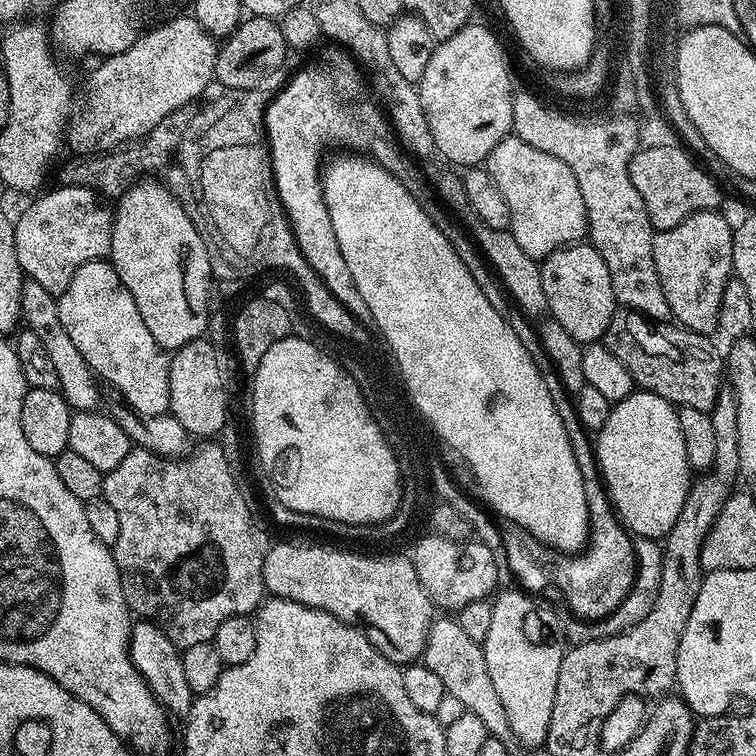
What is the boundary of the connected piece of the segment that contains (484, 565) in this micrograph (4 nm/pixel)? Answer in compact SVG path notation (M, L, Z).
M434 537L433 540L425 540L417 549L414 566L426 594L437 609L459 610L466 606L466 602L478 602L497 591L498 565L494 562L494 554L484 544Z

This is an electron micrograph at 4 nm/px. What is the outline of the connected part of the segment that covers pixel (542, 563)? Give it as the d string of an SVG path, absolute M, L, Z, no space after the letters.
M450 215L447 220L440 220L438 230L442 230L442 234L446 234L446 238L456 240L454 250L458 254L458 258L462 258L462 262L466 262L466 270L470 270L470 274L474 274L474 282L484 284L482 294L488 292L488 296L492 296L492 300L496 300L494 310L498 310L504 314L505 320L508 321L510 327L514 330L514 334L518 334L518 338L522 338L522 346L526 346L526 350L530 350L530 358L534 358L534 366L538 366L538 370L544 376L546 382L546 390L550 390L550 399L554 401L554 410L558 410L558 418L562 418L562 426L566 426L566 434L570 438L570 446L574 450L574 458L578 462L578 470L582 470L582 486L586 490L586 506L588 507L588 542L586 547L579 554L565 554L557 552L556 549L548 547L540 540L536 543L536 556L506 556L506 568L510 570L518 579L521 580L523 587L528 590L536 590L532 588L557 588L561 592L563 603L568 605L568 611L573 616L579 616L581 620L598 621L611 614L617 606L626 598L626 594L630 594L632 583L636 577L636 555L634 554L634 546L632 545L632 536L627 528L624 527L619 516L616 515L616 509L613 508L611 500L608 498L608 490L604 487L603 479L600 475L600 465L596 463L596 450L593 441L590 439L589 433L582 426L582 422L576 413L576 406L573 397L564 389L560 376L552 367L550 358L546 354L546 350L542 346L537 329L534 327L533 321L516 306L510 306L509 297L506 295L504 288L500 291L496 290L502 286L499 279L490 271L489 265L485 258L478 251L477 246L465 233L456 225L457 221Z

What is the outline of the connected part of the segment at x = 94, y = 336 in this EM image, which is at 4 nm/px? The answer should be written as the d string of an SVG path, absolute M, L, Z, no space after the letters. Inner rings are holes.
M107 259L78 266L78 274L70 278L70 286L66 286L56 305L58 318L62 318L66 334L78 346L78 354L86 358L105 385L113 384L120 391L127 407L139 416L163 416L169 411L169 357L154 342L146 322L142 322L142 314L138 314L138 306L134 306L134 298L130 298L130 290L122 286L122 278L118 278Z

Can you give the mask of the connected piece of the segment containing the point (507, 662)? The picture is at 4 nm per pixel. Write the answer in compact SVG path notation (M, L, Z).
M524 590L519 591L501 591L492 600L494 614L490 621L490 634L486 634L482 647L486 658L486 670L490 670L490 682L494 682L494 691L506 710L506 718L510 718L513 741L517 745L520 743L528 748L536 748L539 744L541 747L548 739L550 714L554 714L554 690L558 690L558 670L562 670L566 644L555 607L547 608L532 597L535 595Z

